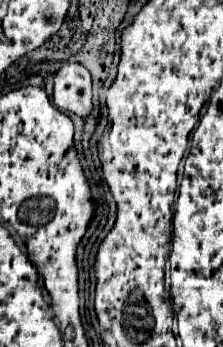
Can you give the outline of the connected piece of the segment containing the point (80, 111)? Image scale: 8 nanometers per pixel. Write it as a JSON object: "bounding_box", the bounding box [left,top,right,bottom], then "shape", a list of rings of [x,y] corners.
{"bounding_box":[53,63,93,117],"shape":[[[65,63],[55,73],[53,103],[61,111],[87,117],[93,111],[91,75],[81,63]]]}

